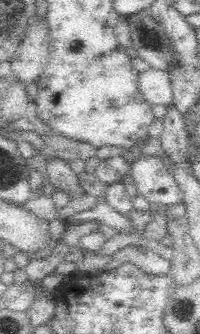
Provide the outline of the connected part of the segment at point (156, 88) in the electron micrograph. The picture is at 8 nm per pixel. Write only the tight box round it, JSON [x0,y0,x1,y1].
[137,68,172,105]

